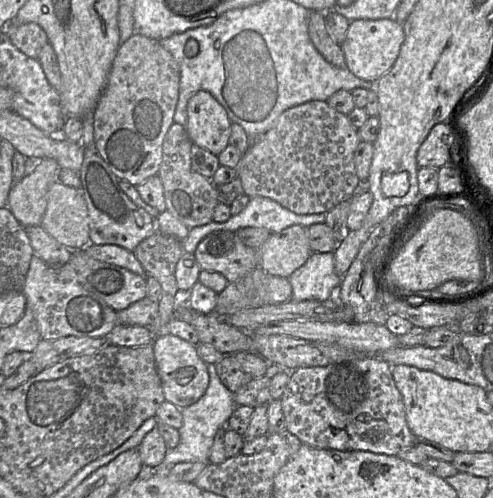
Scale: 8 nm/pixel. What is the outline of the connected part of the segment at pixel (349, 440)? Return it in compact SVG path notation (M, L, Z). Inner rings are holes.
M364 356L358 360L341 364L300 367L291 370L289 382L280 400L285 418L286 430L297 436L302 443L315 448L340 451L368 451L376 454L397 456L401 450L414 446L418 441L408 427L403 397L395 385L392 376L392 366L378 357Z

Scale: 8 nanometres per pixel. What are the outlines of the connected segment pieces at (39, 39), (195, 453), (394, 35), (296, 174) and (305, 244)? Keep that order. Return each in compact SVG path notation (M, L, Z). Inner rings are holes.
M11 21L4 30L19 50L34 59L38 59L49 41L46 31L37 23L13 24Z
M207 364L209 385L204 395L194 404L179 408L183 415L183 425L178 429L180 442L176 448L168 449L163 462L157 467L144 466L137 478L147 478L153 473L166 474L171 467L180 462L209 462L210 452L217 431L226 424L237 407L234 393L220 380L215 364Z
M393 17L350 21L341 44L347 69L360 79L377 82L394 65L404 39L403 23L397 22Z
M315 100L309 101L304 104L294 106L285 110L276 121L275 125L269 129L265 134L261 135L257 139L253 139L248 150L242 155L242 158L238 164L237 173L238 178L241 181L242 187L244 189L244 194L249 197L262 196L268 197L275 200L283 207L295 212L296 214L318 214L327 213L333 207L338 205L345 199L349 199L353 194L355 194L355 188L359 184L359 178L356 175L355 164L354 164L354 152L356 147L360 142L358 136L358 130L355 129L347 115L337 112L332 109L327 101Z
M293 225L270 237L257 250L258 267L283 278L303 266L313 253L307 227Z

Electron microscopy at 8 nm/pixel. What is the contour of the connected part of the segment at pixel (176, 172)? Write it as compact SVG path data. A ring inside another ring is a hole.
M174 122L164 138L162 162L158 171L158 177L164 187L166 210L190 229L211 222L215 207L219 203L216 187L212 180L193 170L191 148L192 141L186 127Z

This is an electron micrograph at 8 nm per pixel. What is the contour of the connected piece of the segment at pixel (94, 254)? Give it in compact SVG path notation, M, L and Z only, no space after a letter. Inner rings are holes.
M88 244L82 250L89 257L98 261L115 264L140 276L147 276L146 271L134 255L133 251L129 251L121 246L115 244Z

